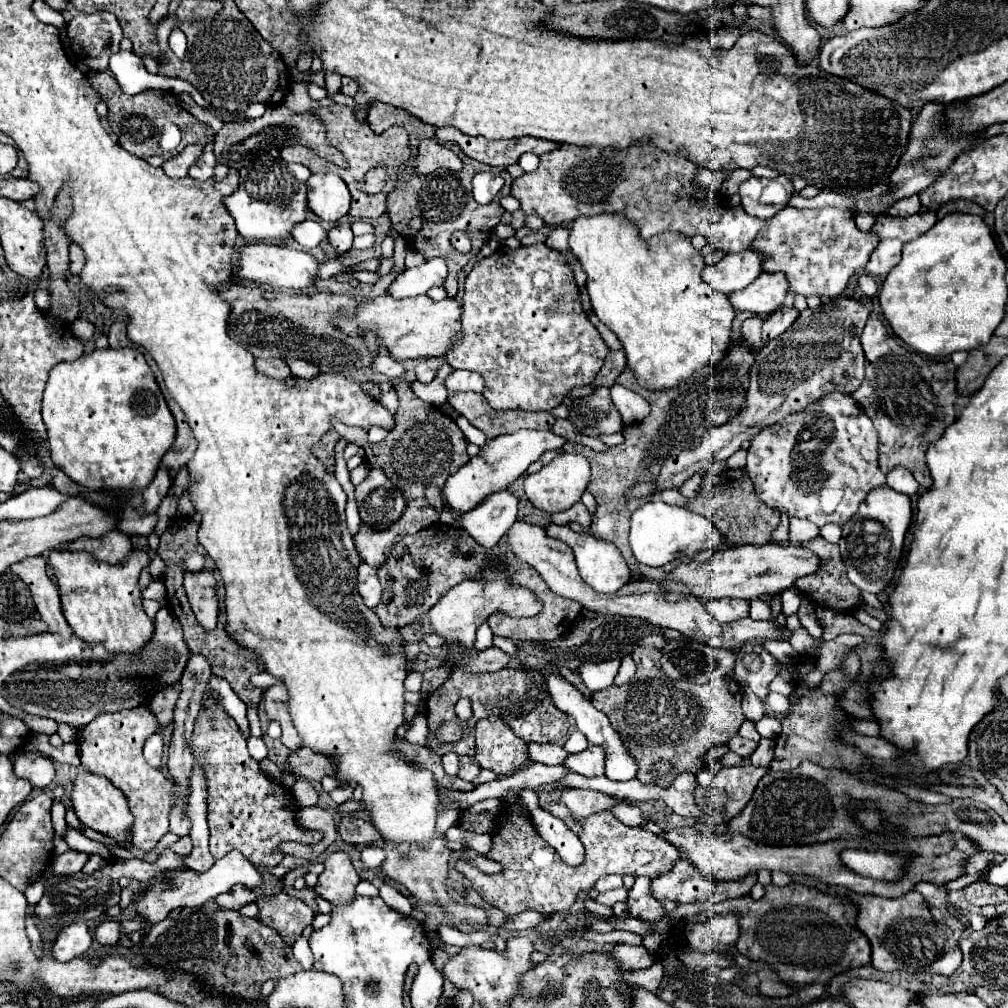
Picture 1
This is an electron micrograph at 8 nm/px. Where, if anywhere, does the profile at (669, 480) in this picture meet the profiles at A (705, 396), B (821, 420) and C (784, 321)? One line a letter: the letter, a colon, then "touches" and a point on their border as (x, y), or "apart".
A: touches (692, 447)
B: touches (800, 409)
C: touches (786, 331)

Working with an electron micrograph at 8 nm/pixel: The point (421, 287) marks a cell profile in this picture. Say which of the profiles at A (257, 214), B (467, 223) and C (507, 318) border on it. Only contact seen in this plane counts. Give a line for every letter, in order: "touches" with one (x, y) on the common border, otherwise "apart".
A: apart
B: touches (444, 262)
C: apart

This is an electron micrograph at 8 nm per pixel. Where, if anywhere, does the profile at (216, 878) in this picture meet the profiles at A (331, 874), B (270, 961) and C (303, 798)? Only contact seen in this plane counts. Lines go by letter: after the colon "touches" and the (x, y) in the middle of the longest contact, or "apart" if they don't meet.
A: apart
B: touches (199, 905)
C: apart

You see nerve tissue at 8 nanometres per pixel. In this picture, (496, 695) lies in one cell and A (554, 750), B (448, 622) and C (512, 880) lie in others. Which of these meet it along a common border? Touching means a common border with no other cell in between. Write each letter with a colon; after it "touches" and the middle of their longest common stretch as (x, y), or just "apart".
A: touches (541, 742)
B: apart
C: apart

